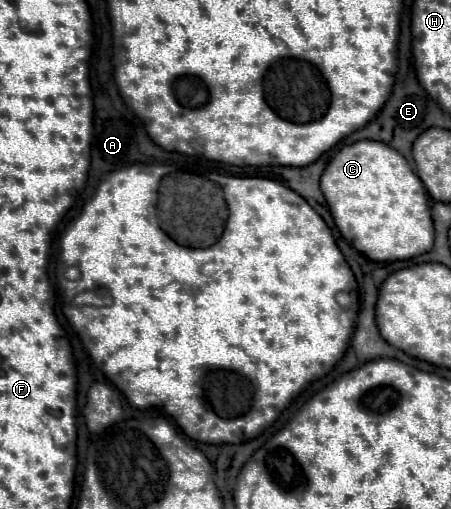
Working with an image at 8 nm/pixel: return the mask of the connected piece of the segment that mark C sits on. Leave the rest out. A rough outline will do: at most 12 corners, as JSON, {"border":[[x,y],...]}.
{"border":[[362,139],[320,189],[368,259],[432,249],[424,183],[390,145]]}

